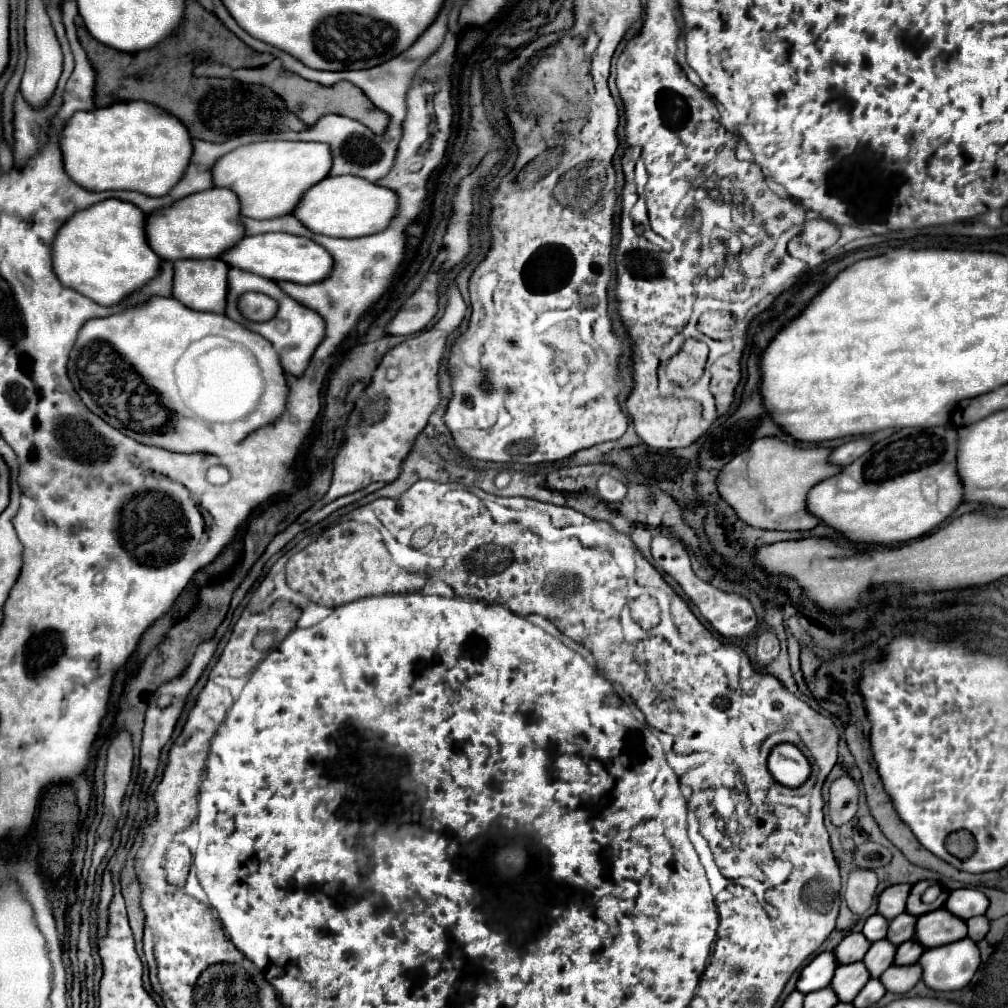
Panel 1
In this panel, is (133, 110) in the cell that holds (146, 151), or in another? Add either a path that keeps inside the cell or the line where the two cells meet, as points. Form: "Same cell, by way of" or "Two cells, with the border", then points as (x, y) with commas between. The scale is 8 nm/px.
Same cell, by way of (152, 148)

